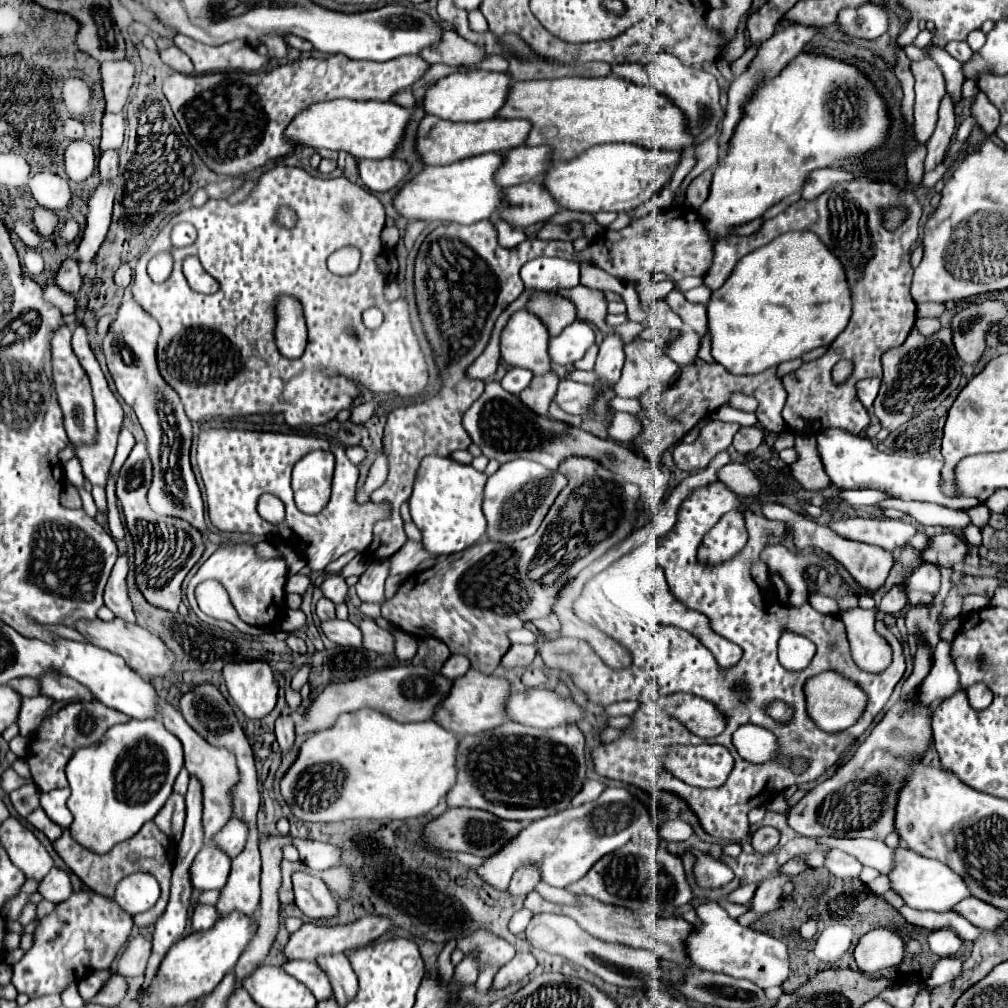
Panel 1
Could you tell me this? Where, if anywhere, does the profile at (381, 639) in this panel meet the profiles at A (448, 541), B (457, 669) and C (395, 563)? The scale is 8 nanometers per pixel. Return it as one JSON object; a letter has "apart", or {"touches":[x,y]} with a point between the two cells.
{"A":"apart","B":"apart","C":"apart"}

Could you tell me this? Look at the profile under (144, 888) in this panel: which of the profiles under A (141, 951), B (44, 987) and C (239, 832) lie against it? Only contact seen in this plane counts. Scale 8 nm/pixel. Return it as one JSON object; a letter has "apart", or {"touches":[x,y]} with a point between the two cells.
{"A":"apart","B":{"touches":[122,908]},"C":"apart"}

